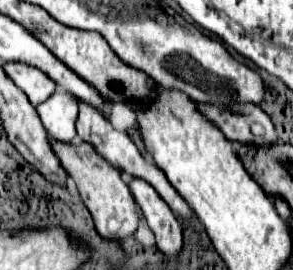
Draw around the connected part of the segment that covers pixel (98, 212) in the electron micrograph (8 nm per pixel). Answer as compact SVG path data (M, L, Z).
M51 139L51 145L53 145L57 159L61 161L61 167L75 181L85 207L93 215L93 221L95 221L99 235L105 237L105 239L127 239L127 237L131 237L137 231L141 215L137 211L135 199L133 199L127 183L121 179L121 173L111 163L107 163L99 153L95 153L95 149L85 141L61 143L61 141Z

